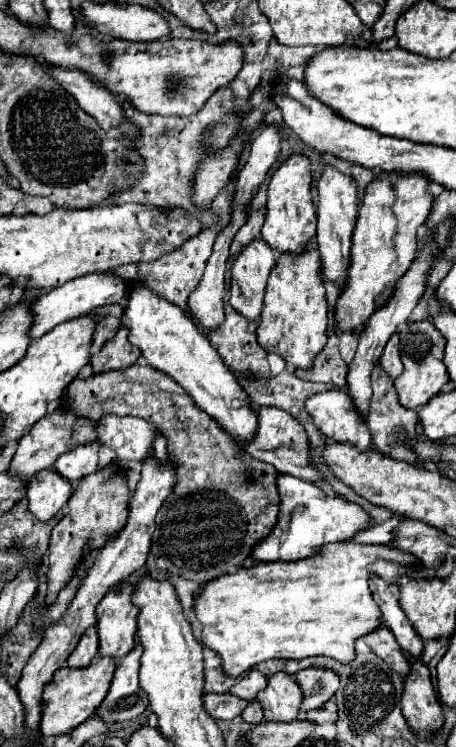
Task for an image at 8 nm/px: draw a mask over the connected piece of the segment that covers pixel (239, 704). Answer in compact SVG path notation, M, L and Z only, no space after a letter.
M224 693L224 695L204 695L204 705L206 711L214 717L214 719L234 719L236 715L240 715L248 701L240 699L232 693Z

